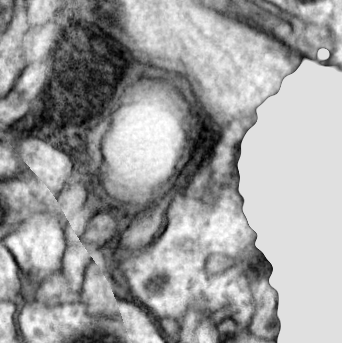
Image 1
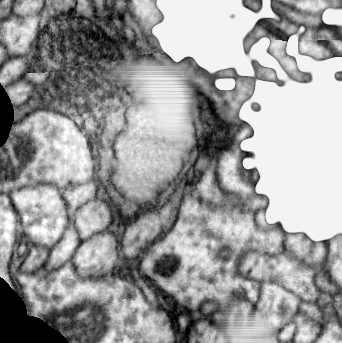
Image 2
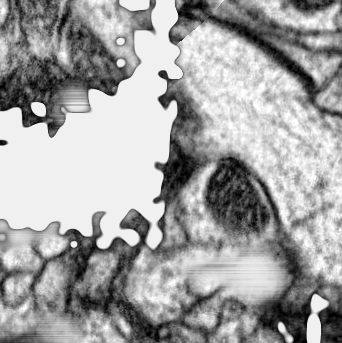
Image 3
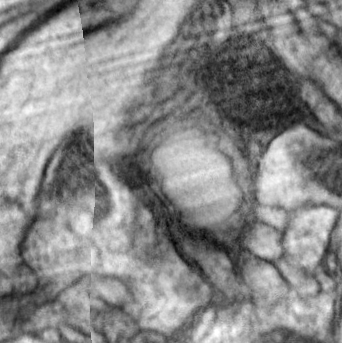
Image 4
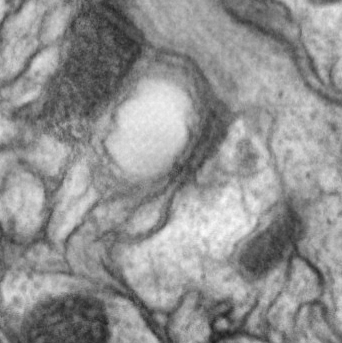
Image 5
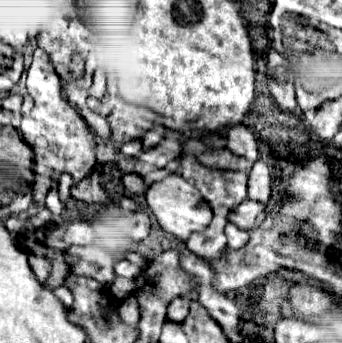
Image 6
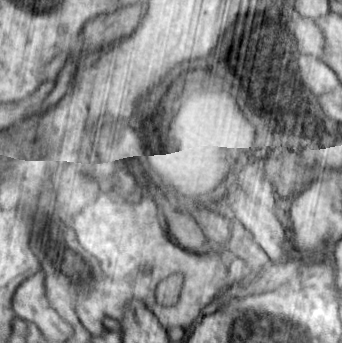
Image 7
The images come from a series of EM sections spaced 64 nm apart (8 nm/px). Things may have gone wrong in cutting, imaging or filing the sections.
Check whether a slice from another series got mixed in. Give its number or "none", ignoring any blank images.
6

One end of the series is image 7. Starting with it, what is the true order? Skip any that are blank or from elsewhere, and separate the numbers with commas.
7, 5, 1, 2, 4, 3

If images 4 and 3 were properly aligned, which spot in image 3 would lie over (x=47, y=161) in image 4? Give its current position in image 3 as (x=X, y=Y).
(x=265, y=184)

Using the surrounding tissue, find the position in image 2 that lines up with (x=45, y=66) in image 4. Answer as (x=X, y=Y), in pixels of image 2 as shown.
(x=290, y=65)

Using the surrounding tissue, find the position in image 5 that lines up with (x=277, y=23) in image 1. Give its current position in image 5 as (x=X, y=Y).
(x=286, y=24)

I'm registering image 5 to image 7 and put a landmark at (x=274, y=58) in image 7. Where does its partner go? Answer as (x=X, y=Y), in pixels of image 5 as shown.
(x=95, y=41)

